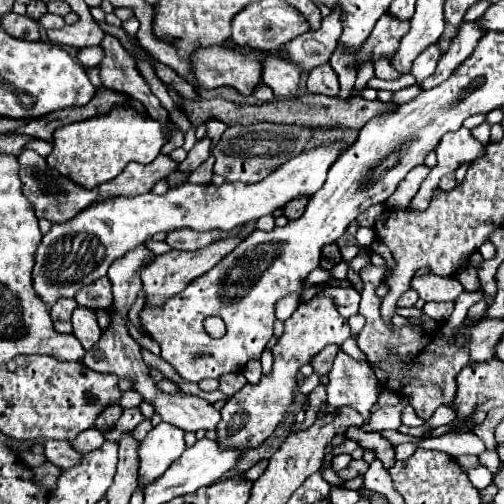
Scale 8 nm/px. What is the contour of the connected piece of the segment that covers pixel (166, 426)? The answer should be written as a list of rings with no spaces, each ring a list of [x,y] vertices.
[[[158,423],[146,439],[140,443],[140,471],[138,477],[142,483],[156,481],[168,465],[172,465],[186,449],[184,431],[172,423]]]

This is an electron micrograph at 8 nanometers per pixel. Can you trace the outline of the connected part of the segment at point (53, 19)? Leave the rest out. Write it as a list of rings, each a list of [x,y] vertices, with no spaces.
[[[44,13],[38,23],[44,27],[44,29],[60,29],[64,27],[64,19],[60,15],[54,15],[54,13]]]

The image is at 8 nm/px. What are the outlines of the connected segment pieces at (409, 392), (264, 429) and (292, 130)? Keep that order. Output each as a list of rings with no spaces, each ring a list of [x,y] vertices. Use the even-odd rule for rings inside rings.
[[[368,263],[358,271],[358,275],[364,283],[360,313],[366,317],[366,325],[358,335],[358,347],[366,353],[378,381],[386,389],[410,397],[410,405],[416,409],[416,415],[420,419],[430,419],[436,407],[452,405],[456,393],[456,373],[470,361],[468,349],[458,349],[454,345],[454,337],[450,337],[450,341],[444,341],[438,331],[418,333],[412,327],[394,327],[394,331],[390,331],[390,327],[386,327],[380,317],[382,299],[375,293],[384,279],[384,269]]]
[[[316,295],[314,299],[300,303],[290,319],[284,323],[284,335],[272,347],[274,367],[268,375],[262,375],[260,383],[246,383],[240,391],[236,391],[226,405],[222,407],[222,421],[218,423],[218,443],[234,445],[242,451],[250,447],[262,445],[276,429],[276,425],[284,419],[286,409],[294,401],[294,393],[298,389],[296,375],[302,365],[310,363],[310,359],[330,343],[342,345],[350,337],[350,327],[344,317],[334,309],[334,303],[326,295]]]
[[[254,123],[254,125],[232,125],[228,127],[220,141],[212,147],[212,155],[216,159],[214,163],[214,175],[224,177],[228,183],[232,181],[242,181],[242,183],[258,183],[262,181],[266,175],[272,173],[272,169],[276,169],[278,165],[286,163],[290,157],[298,155],[304,151],[308,139],[312,137],[312,129],[310,127],[296,127],[296,125],[276,125],[276,123]]]

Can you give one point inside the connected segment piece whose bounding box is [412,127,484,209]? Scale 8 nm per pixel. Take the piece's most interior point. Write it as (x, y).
(459, 146)

